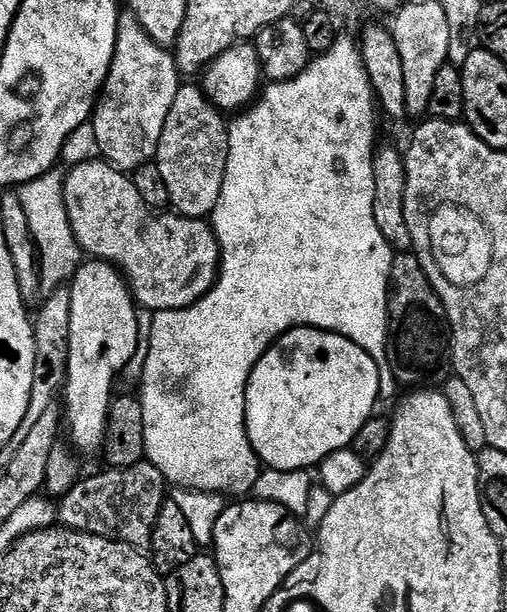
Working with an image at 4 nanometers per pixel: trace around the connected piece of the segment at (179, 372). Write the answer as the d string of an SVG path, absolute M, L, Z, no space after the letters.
M340 37L334 45L330 45L326 53L316 55L309 62L308 68L298 77L281 83L269 82L259 98L229 122L228 160L226 177L222 181L222 197L218 197L218 205L210 216L212 232L220 245L220 273L216 278L216 284L192 306L155 312L154 329L150 337L150 357L146 357L144 376L140 378L138 384L142 417L146 421L144 454L147 462L154 464L173 488L185 487L187 491L215 491L225 497L231 495L244 497L252 492L260 476L262 464L250 445L246 429L246 385L250 381L254 365L258 365L258 361L276 344L276 340L295 327L317 327L323 331L333 331L354 341L354 345L366 349L366 353L374 357L380 370L383 398L385 400L397 398L398 384L390 354L388 329L388 287L392 283L390 269L394 252L386 237L382 237L378 221L374 221L374 161L378 150L376 115L378 116L376 94L372 91L372 82L364 68L357 40Z

